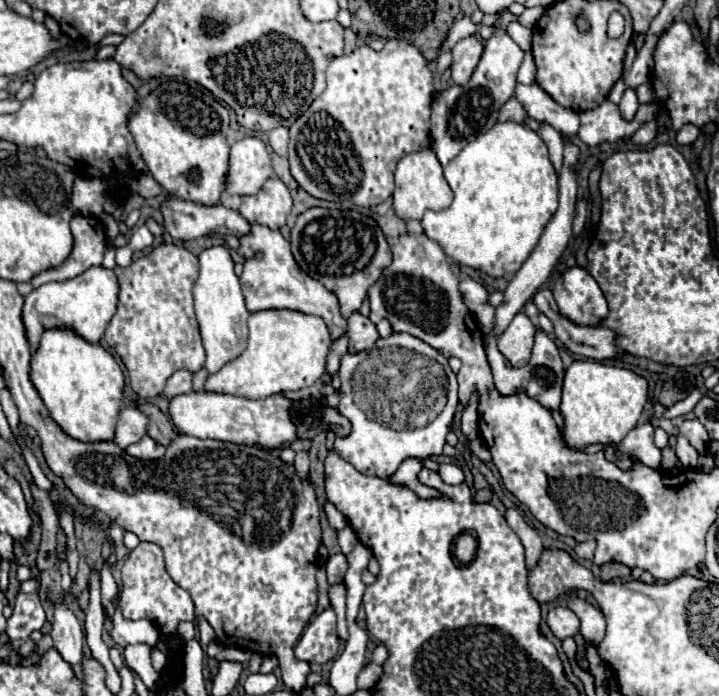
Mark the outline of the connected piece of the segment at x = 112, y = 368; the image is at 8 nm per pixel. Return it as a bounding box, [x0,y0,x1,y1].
[30,330,126,442]

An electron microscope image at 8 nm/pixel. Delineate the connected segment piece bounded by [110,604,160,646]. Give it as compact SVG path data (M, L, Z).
M116 604L116 612L112 616L112 630L110 630L112 640L118 646L126 646L126 644L156 644L156 640L160 638L160 630L156 628L156 624L152 620L126 620L122 616L120 606Z

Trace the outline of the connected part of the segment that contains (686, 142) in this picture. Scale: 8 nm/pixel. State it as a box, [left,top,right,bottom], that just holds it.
[676,124,700,146]

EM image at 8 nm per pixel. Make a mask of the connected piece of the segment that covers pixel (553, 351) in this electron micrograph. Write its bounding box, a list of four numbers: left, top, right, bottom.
[484,328,564,410]

